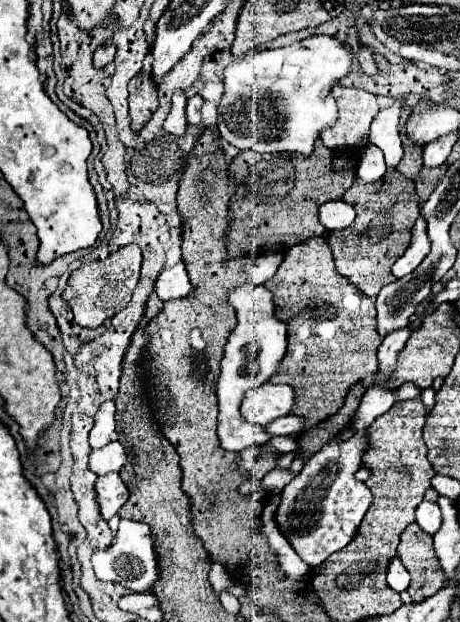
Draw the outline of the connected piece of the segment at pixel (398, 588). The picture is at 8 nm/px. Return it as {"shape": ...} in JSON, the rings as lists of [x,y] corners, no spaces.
{"shape":[[[392,558],[390,566],[388,566],[388,586],[394,592],[404,592],[410,586],[410,574],[398,558]]]}

